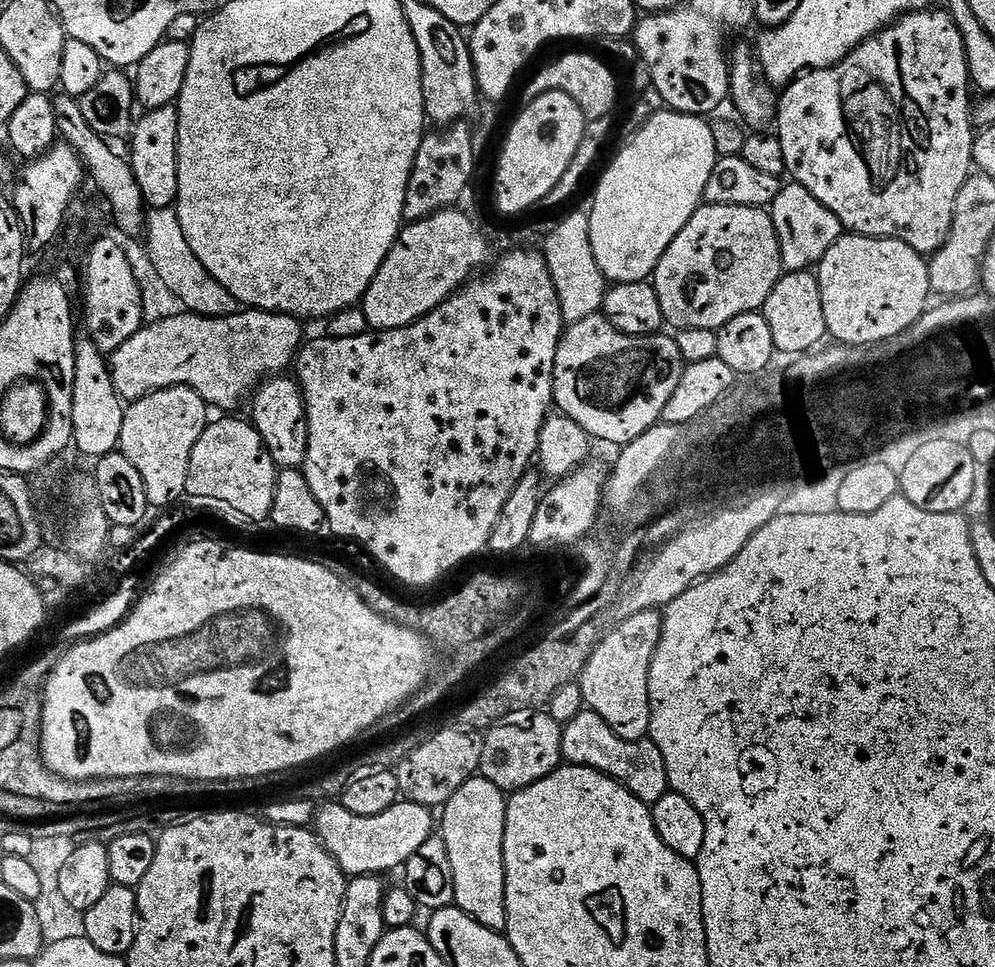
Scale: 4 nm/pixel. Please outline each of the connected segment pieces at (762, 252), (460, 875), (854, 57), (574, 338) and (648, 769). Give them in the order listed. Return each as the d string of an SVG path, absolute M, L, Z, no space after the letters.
M704 204L694 218L686 222L678 238L670 242L666 254L662 254L656 271L650 277L650 283L658 294L664 319L669 325L673 324L673 329L719 330L730 322L730 318L738 318L738 314L761 311L781 275L778 234L771 215L765 209Z
M477 774L460 787L443 805L444 817L439 817L438 832L446 842L450 866L454 869L454 904L474 922L482 922L490 930L507 933L506 866L504 865L504 835L508 801L494 782Z
M940 11L912 12L908 16L902 16L875 36L871 36L866 42L858 45L845 60L838 62L834 67L809 70L797 76L779 93L774 121L774 132L782 142L782 154L786 158L787 175L795 183L810 190L810 194L814 194L814 198L818 198L818 202L822 202L826 210L834 213L841 229L858 236L901 240L925 258L931 257L932 253L938 251L946 242L954 218L956 199L974 168L972 158L974 104L972 100L968 101L970 83L966 50L963 48L962 35L959 34L950 12Z
M602 314L567 325L554 358L552 399L555 407L563 415L578 422L578 426L582 426L584 433L593 441L605 440L608 444L616 444L615 446L634 442L634 438L646 434L646 430L663 421L666 402L670 402L674 390L678 390L678 382L682 382L686 367L682 350L678 350L675 335L664 335L627 336Z
M583 710L562 728L562 757L568 764L583 768L593 768L617 780L624 788L629 788L643 804L654 805L668 791L668 771L662 758L662 750L651 739L627 740L618 738L598 714Z

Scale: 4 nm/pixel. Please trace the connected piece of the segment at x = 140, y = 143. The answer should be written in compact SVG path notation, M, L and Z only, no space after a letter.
M175 107L154 108L135 121L130 137L130 163L149 209L170 208L178 198L178 114Z

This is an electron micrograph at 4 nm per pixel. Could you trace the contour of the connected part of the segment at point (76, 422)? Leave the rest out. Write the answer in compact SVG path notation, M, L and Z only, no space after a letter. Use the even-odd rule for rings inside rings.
M77 339L74 362L74 414L72 415L72 439L75 451L84 456L99 458L117 451L120 447L125 401L121 400L112 385L110 364L105 353L98 350L93 340Z

